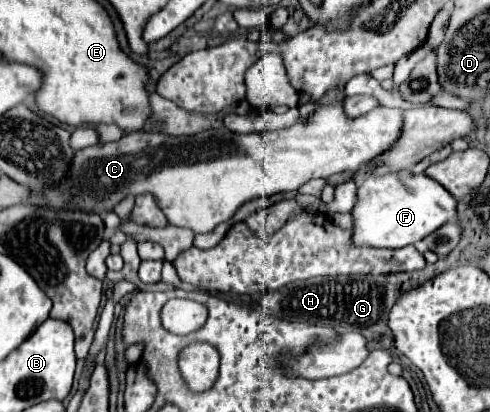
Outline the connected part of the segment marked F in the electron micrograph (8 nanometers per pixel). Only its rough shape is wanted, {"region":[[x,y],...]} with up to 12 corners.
{"region":[[372,174],[354,244],[404,248],[456,218],[426,174]]}

